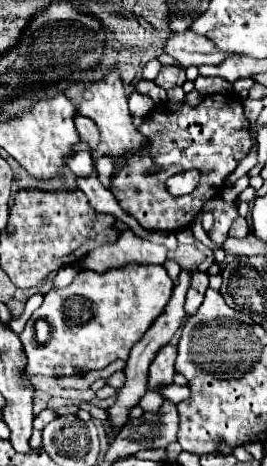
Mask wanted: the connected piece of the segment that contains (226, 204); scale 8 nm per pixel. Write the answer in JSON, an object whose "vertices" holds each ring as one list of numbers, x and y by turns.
{"vertices":[[223,197,207,199,207,203,203,205,203,211,213,213,213,217,215,217,215,223,213,223,213,229,209,231,209,237,211,237,217,245,221,245,221,243,225,241,231,223,239,217,237,205,239,205,239,199,225,201]]}

